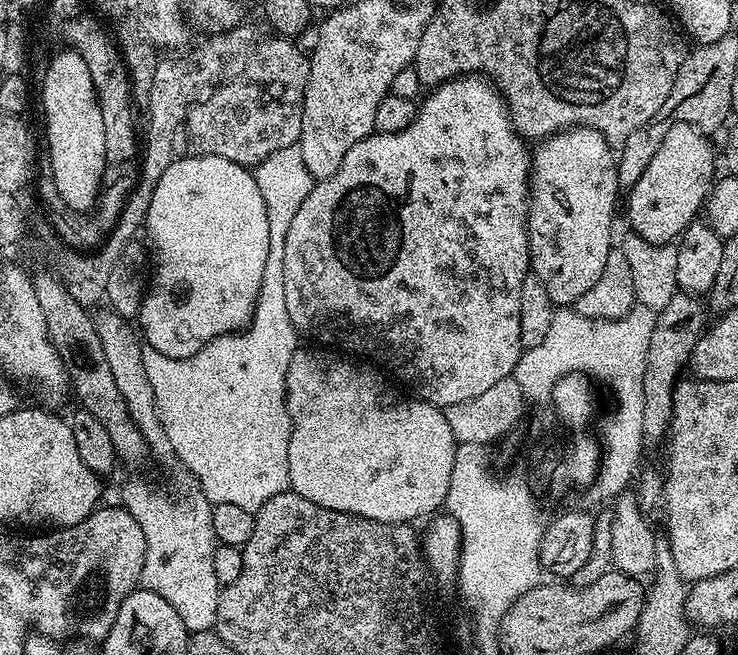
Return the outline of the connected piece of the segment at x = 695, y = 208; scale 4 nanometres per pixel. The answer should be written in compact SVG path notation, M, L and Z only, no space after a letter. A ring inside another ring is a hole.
M672 124L670 130L666 130L666 138L662 138L662 146L650 158L650 166L638 178L638 182L632 189L628 200L628 220L632 223L631 231L644 236L652 244L671 245L679 241L685 230L690 227L692 221L701 215L706 201L717 179L718 152L712 149L712 144L707 135L695 128L693 124Z

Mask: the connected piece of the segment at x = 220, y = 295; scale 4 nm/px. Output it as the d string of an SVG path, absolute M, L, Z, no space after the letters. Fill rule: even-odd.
M199 154L187 155L173 159L172 165L166 170L166 174L162 174L162 178L158 178L158 186L154 186L154 198L150 198L150 210L146 221L146 236L148 232L153 246L156 247L156 260L154 256L154 275L145 291L144 301L140 304L138 328L142 333L143 343L154 346L154 350L158 350L158 354L166 354L166 358L190 358L190 354L198 354L198 350L202 350L202 346L206 346L214 338L239 332L241 328L247 328L252 323L258 290L262 286L262 270L266 270L266 254L270 250L270 230L266 222L266 202L262 202L262 190L258 190L255 175L249 169L230 162L226 158L201 156Z

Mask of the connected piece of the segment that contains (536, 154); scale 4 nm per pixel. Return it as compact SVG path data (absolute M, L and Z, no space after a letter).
M566 128L547 138L531 153L528 197L528 258L530 272L542 280L552 303L572 306L590 290L605 269L606 256L614 247L612 219L616 216L616 192L621 191L613 145L593 128Z

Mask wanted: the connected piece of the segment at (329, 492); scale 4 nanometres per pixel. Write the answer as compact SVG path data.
M315 347L312 348L306 349L305 352L304 349L297 350L294 358L290 358L290 370L286 370L286 406L292 419L290 450L288 451L288 483L291 491L297 492L302 498L310 498L310 502L323 508L349 512L355 516L370 518L378 522L407 524L416 522L419 516L425 515L424 517L427 517L429 514L443 509L450 490L450 474L454 470L454 458L458 447L454 438L454 430L450 430L450 422L446 422L444 417L444 409L437 408L435 404L428 404L419 398L409 398L407 395L404 395L405 397L399 396L387 384L389 381L375 367L363 368L360 364L347 364L346 361L336 357L339 355L329 354L327 351L317 350Z

